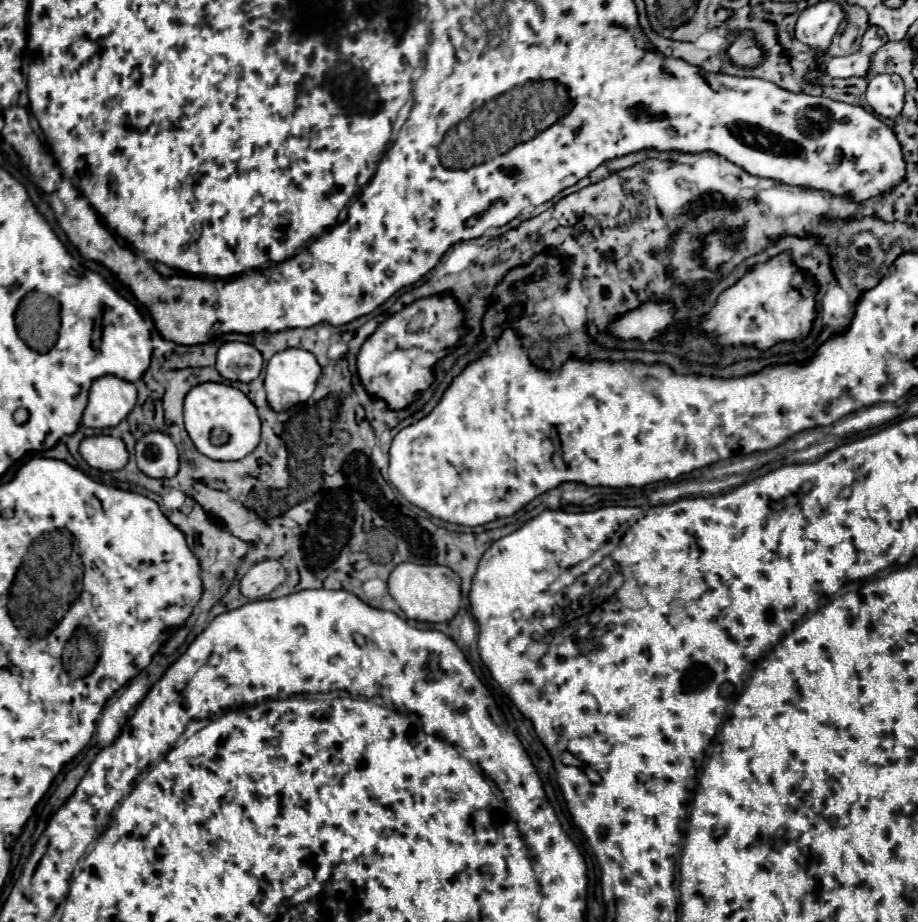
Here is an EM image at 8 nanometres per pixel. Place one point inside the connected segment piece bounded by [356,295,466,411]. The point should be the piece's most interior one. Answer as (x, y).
(395, 363)

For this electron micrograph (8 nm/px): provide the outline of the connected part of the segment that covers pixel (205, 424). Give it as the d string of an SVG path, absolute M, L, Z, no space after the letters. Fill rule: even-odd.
M200 383L184 399L184 423L196 449L216 461L246 457L260 443L260 417L252 401L228 383Z

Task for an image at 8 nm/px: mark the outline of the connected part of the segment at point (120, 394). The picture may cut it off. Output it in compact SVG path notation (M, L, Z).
M116 375L98 377L88 393L88 405L82 415L82 425L104 429L118 425L136 403L136 387Z

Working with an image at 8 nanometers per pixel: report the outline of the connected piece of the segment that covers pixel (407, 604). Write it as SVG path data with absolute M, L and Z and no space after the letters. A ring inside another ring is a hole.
M400 563L394 567L388 579L388 591L404 611L408 619L428 621L428 623L444 623L450 621L462 603L460 577L444 565L416 565L416 563Z

